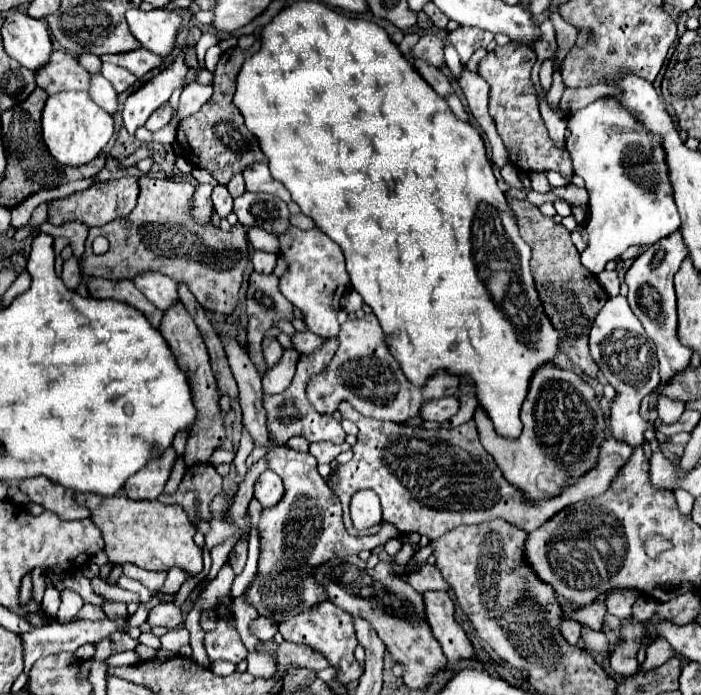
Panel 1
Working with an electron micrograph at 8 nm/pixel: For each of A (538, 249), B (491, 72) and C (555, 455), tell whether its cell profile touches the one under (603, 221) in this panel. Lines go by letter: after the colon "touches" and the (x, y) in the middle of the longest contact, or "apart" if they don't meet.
A: touches (584, 265)
B: touches (570, 159)
C: apart

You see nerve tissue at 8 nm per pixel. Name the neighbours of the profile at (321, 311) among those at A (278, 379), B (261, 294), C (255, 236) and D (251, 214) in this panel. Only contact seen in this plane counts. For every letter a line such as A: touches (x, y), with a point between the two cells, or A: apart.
A: apart
B: touches (283, 295)
C: touches (279, 245)
D: touches (285, 230)

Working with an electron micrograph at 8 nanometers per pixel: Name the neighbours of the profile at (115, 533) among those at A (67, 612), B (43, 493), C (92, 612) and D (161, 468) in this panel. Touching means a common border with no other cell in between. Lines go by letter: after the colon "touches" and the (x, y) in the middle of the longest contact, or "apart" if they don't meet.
A: apart
B: touches (81, 505)
C: apart
D: touches (139, 499)

